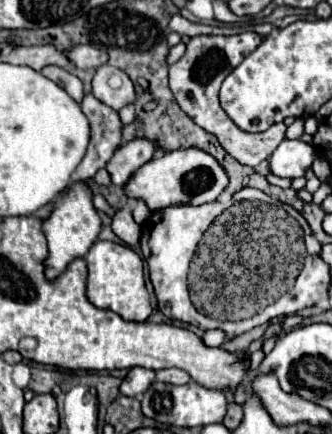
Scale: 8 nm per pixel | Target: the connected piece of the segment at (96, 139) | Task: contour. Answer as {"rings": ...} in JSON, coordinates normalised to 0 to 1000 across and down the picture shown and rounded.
{"rings":[[[262,217],[250,226],[244,253],[274,286],[274,327],[256,364],[214,401],[220,419],[280,410],[298,387],[316,387],[316,378],[328,373],[328,364],[340,359],[346,341],[364,327],[364,295],[370,295],[358,263],[340,249],[304,240],[280,217]]]}

